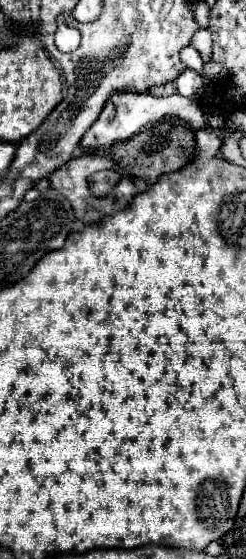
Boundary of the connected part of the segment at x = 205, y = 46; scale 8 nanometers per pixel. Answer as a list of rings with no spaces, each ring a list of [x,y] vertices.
[[[199,28],[195,34],[193,34],[193,38],[191,38],[191,46],[193,48],[197,48],[199,50],[199,54],[201,54],[201,58],[203,58],[203,62],[207,62],[207,58],[209,58],[209,50],[211,50],[211,34],[205,30],[205,28]]]

